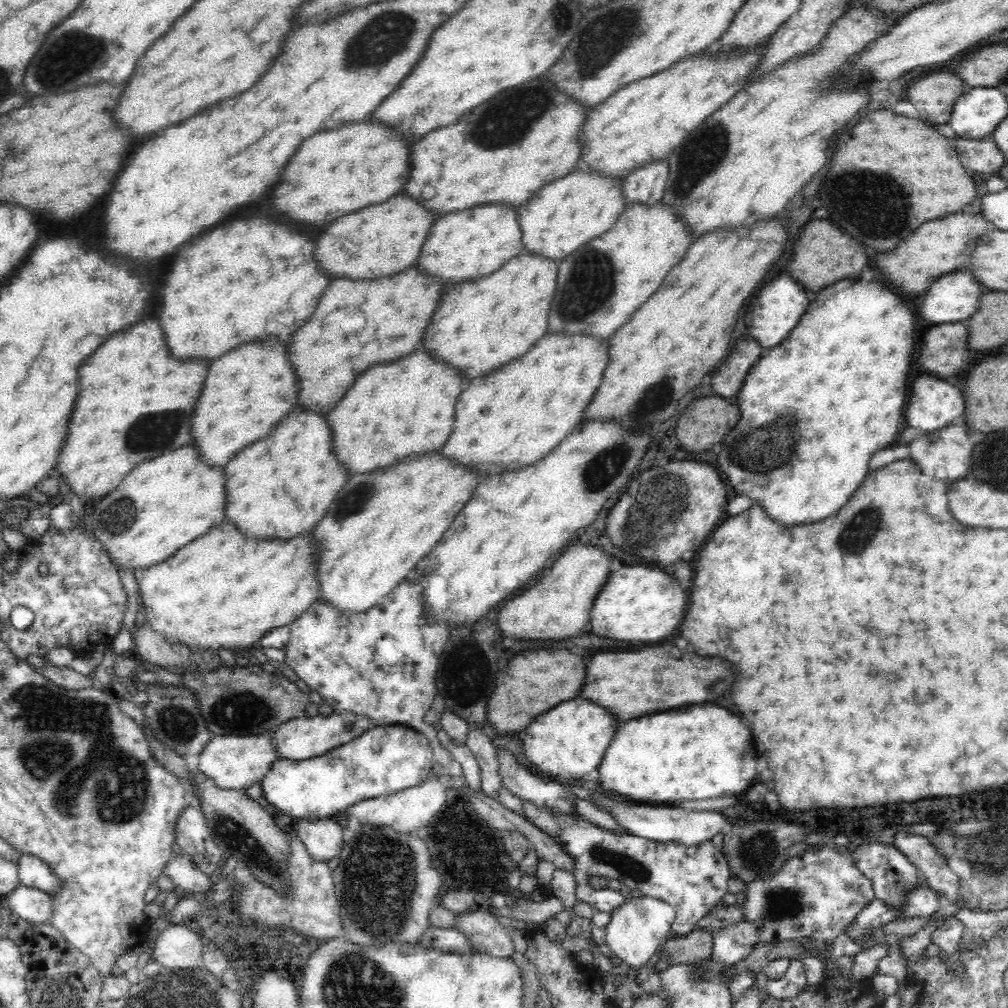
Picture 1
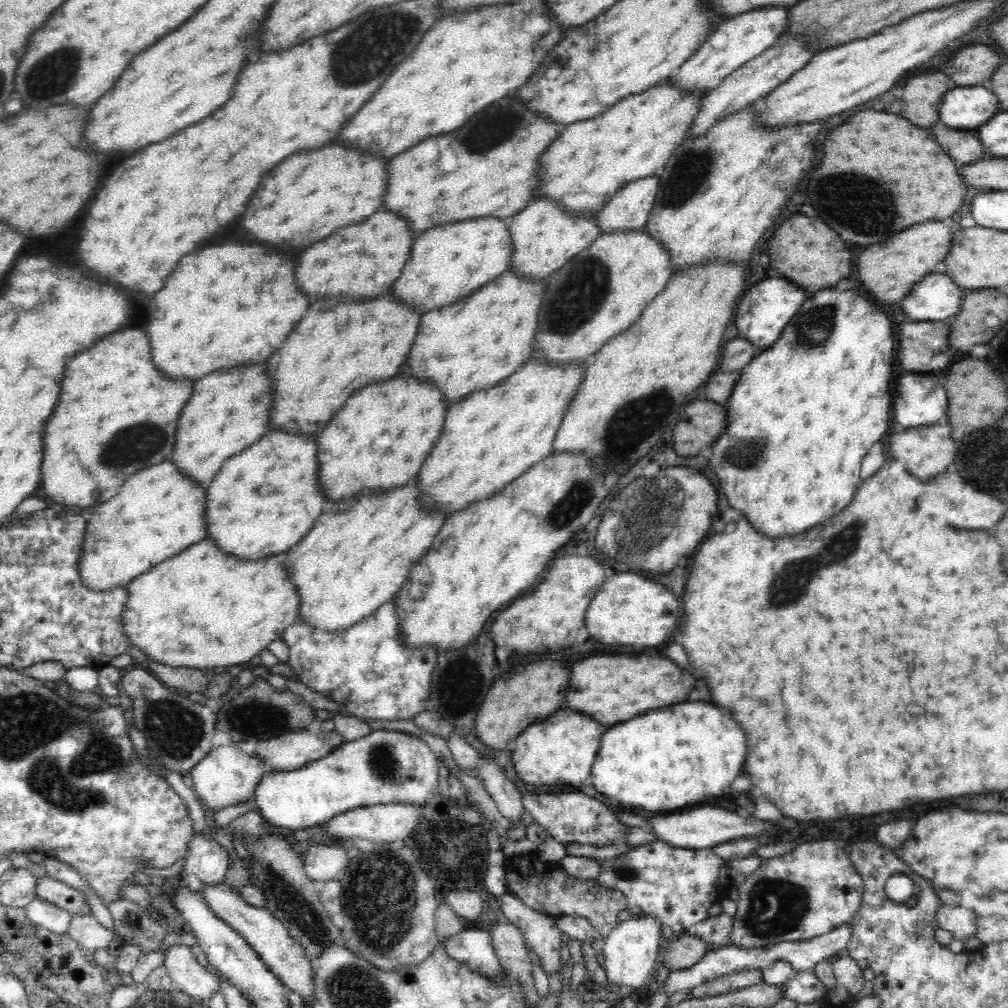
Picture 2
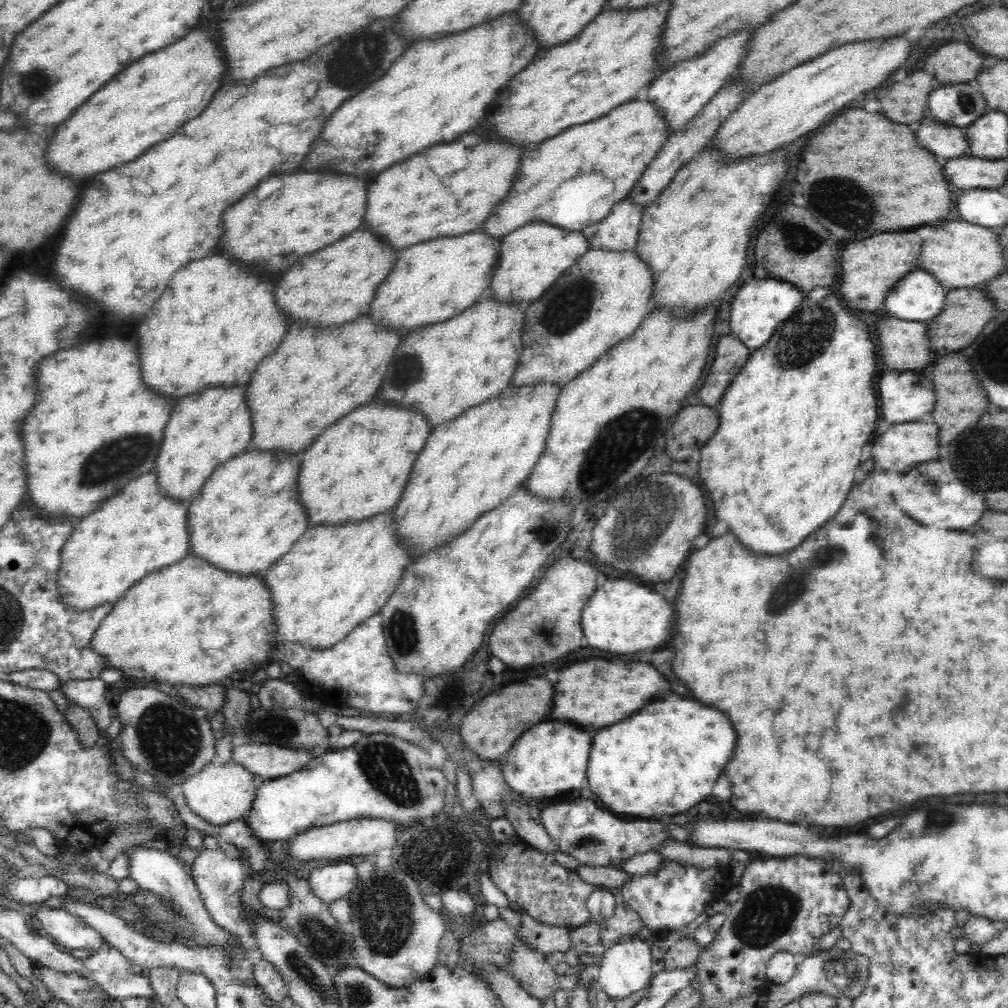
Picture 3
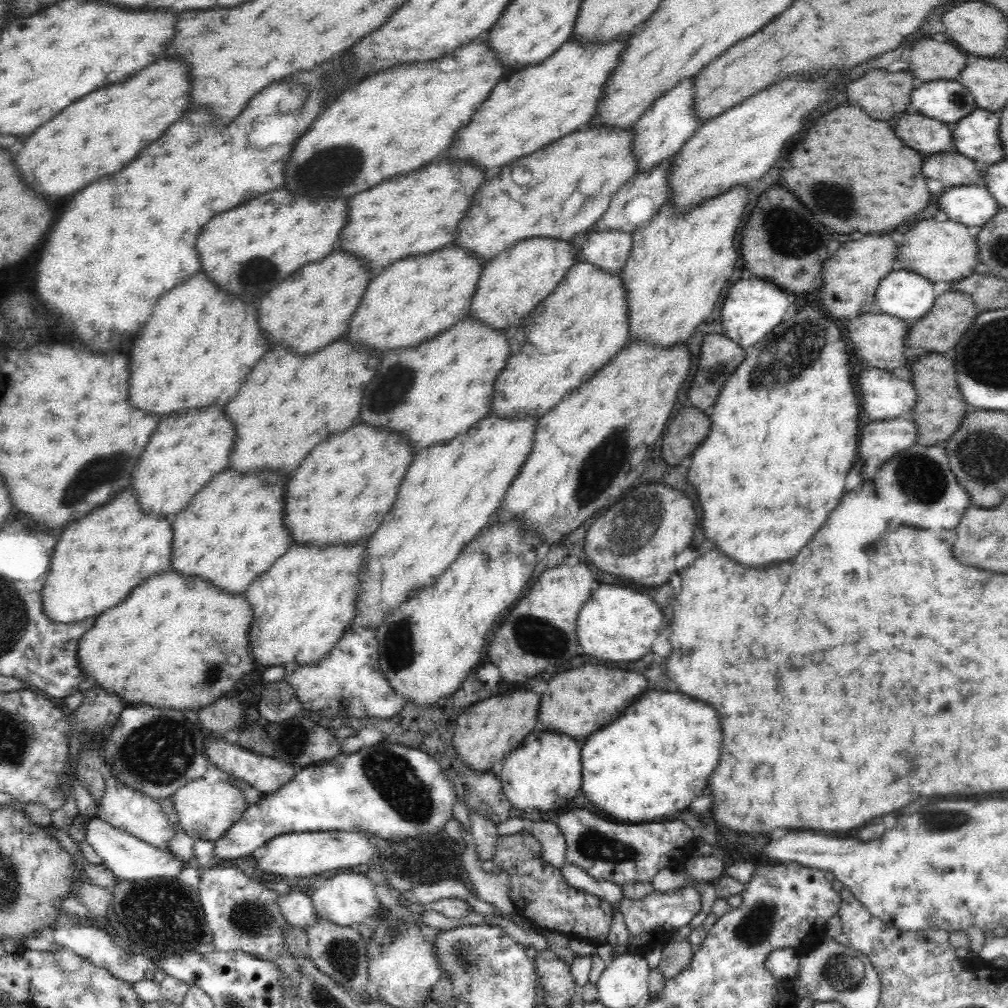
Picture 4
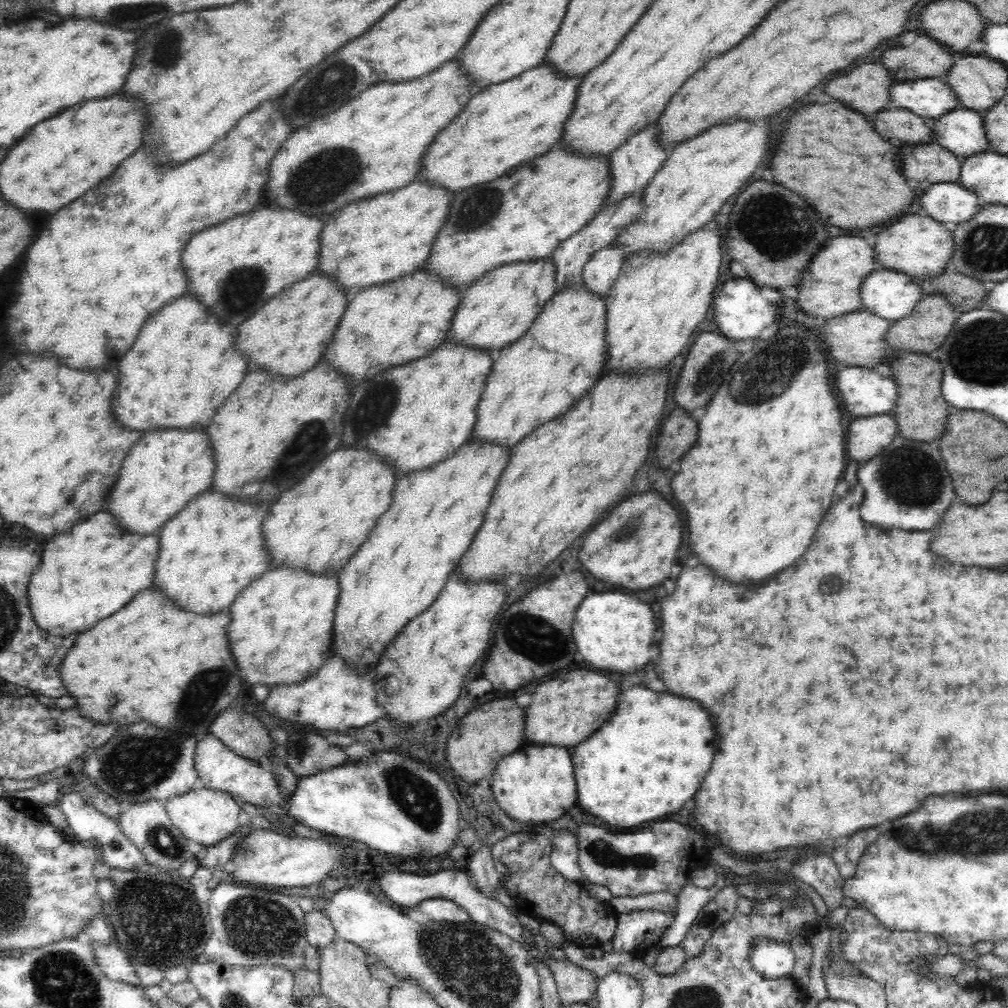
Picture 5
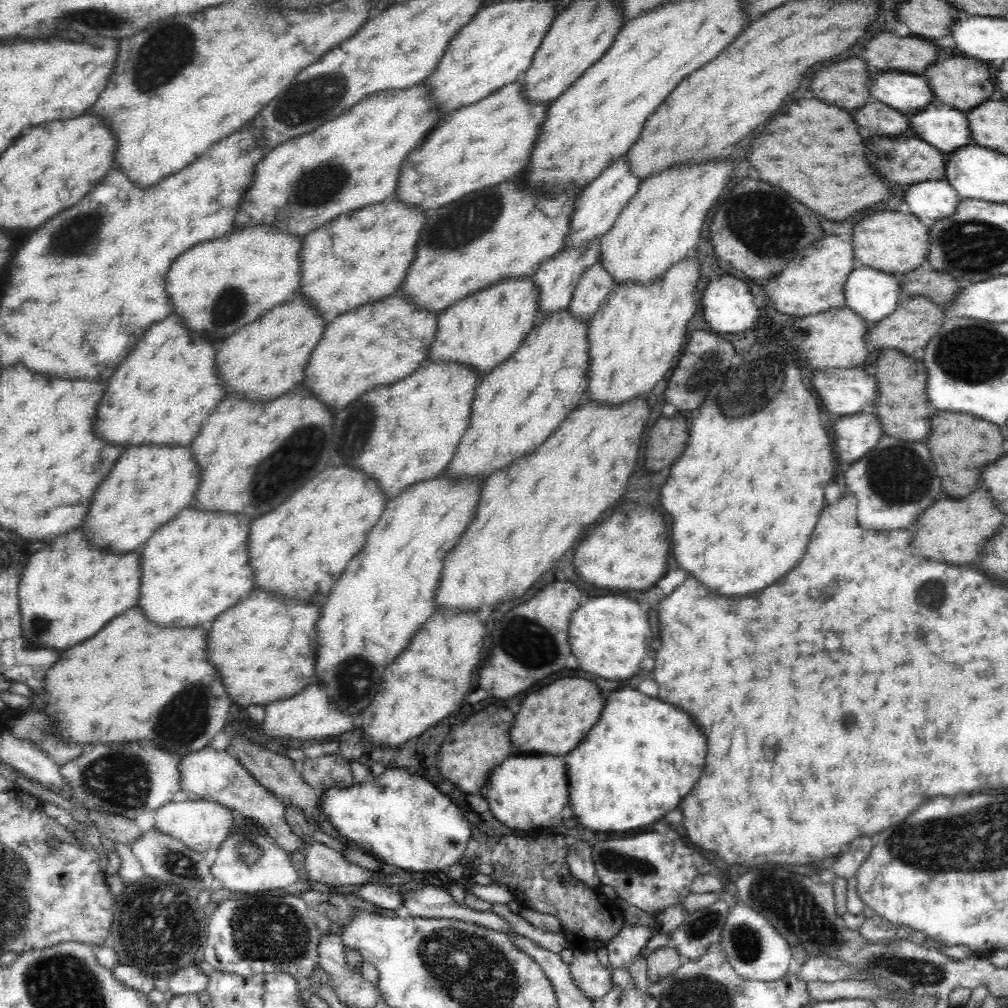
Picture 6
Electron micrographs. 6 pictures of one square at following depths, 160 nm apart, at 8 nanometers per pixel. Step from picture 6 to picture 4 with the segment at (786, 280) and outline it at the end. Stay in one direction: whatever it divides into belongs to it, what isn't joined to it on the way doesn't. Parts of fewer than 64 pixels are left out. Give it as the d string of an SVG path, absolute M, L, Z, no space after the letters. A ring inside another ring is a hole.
M864 236L840 246L822 264L822 284L818 294L822 311L845 320L870 312L878 283L896 267L894 254L898 252L899 246L894 244L890 236Z

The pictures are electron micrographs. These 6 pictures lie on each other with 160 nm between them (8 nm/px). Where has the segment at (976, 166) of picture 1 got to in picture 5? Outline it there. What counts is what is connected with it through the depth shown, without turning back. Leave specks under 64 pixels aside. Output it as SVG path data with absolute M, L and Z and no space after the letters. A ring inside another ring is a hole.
M888 105L882 116L876 116L874 124L878 124L878 132L886 136L894 144L894 138L902 144L926 144L932 139L932 131L928 120L908 110Z

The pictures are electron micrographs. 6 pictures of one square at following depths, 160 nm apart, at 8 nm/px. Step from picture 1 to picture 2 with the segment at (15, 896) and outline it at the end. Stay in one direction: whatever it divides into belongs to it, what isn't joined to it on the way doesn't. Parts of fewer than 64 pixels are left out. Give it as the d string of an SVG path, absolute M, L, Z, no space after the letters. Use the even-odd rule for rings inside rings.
M40 898L32 901L26 908L29 919L52 933L68 933L70 913L60 907L42 901Z

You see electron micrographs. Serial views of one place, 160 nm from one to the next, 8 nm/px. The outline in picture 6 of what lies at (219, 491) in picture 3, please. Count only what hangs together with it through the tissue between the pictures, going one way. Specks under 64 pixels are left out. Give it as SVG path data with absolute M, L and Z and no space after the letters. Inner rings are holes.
M193 504L183 509L174 520L170 520L168 524L164 524L162 528L158 528L158 532L153 534L140 550L140 578L141 588L138 590L137 606L141 608L142 613L150 620L158 620L158 624L178 624L178 628L190 627L207 627L222 612L226 612L227 608L242 600L247 594L254 590L255 581L252 569L248 560L248 551L246 551L246 538L248 538L248 526L250 526L250 518L248 516L240 516L240 514L226 514L226 512L201 512L195 510Z

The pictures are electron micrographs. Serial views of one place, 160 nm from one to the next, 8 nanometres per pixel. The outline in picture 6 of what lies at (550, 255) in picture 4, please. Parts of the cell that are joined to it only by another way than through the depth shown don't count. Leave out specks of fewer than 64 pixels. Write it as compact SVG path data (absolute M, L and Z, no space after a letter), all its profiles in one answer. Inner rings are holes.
M532 278L502 280L464 297L437 315L436 336L426 358L466 364L483 378L518 350L538 322L538 290Z

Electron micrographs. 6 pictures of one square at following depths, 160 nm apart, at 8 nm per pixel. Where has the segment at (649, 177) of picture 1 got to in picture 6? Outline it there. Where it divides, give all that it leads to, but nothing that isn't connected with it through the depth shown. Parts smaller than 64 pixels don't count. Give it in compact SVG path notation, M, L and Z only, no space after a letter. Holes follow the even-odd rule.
M600 263L589 266L580 276L567 306L570 315L576 320L588 322L615 287L612 277Z

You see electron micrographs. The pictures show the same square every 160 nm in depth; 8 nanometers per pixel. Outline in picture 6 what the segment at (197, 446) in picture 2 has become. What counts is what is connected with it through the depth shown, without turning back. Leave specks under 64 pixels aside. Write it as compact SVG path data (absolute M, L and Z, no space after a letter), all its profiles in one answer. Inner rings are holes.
M156 444L128 448L118 458L118 464L114 464L114 472L110 472L110 476L100 484L98 496L94 496L94 504L90 504L90 516L86 516L82 528L86 528L86 536L94 536L94 540L98 540L96 546L101 550L104 544L104 551L110 552L106 550L106 546L110 544L108 548L112 548L112 552L118 552L118 555L129 553L144 545L162 524L188 508L200 482L198 465L190 448L158 448Z

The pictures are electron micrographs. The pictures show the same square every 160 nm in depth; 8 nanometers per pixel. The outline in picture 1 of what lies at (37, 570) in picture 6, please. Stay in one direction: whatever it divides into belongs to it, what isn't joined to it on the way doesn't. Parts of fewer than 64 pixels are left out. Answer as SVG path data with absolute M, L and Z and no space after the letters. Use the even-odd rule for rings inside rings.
M184 446L164 456L158 456L154 460L146 460L138 464L118 487L98 502L94 506L94 514L90 521L92 534L102 545L104 555L110 559L114 567L118 568L118 571L123 569L136 573L140 569L164 562L180 550L180 547L186 546L189 542L206 534L214 525L224 521L225 501L224 467L211 468L203 464L195 446Z

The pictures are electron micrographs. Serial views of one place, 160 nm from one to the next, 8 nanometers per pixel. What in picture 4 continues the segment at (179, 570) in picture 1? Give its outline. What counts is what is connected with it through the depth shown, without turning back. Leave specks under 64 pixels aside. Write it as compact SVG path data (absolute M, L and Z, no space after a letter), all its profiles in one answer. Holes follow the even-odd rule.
M172 570L158 576L150 577L149 580L140 584L137 588L130 591L130 594L112 608L106 610L95 618L96 624L81 636L76 648L76 656L78 667L84 673L84 678L92 678L96 684L104 690L108 690L110 694L116 694L124 706L126 704L138 704L138 700L150 700L150 704L170 704L170 708L178 708L178 710L196 710L205 709L219 698L229 696L237 682L240 682L248 672L252 671L255 664L250 655L249 631L250 622L252 622L252 609L246 601L244 594L230 595L224 591L220 592L219 588L209 584L202 577L184 576Z

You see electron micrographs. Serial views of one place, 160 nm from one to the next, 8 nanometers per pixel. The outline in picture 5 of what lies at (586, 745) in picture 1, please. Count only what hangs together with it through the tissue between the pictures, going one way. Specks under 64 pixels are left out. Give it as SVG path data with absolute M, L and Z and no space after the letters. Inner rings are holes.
M560 746L522 748L498 762L490 780L492 795L500 809L518 822L552 822L576 804L576 782L570 752Z

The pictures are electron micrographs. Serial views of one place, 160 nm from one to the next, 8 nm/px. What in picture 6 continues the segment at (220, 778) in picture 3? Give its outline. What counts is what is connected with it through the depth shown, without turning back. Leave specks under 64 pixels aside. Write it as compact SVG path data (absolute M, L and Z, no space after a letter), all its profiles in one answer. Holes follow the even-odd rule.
M177 798L163 804L153 817L154 829L162 831L162 834L184 843L184 846L203 855L220 847L220 844L232 833L237 820L237 816L226 805L216 801L191 801L188 798Z

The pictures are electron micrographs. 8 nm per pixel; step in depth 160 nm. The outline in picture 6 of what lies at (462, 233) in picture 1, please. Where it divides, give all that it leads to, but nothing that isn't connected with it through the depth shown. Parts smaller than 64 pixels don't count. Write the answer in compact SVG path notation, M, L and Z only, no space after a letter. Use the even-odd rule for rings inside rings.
M397 292L338 316L326 326L314 356L310 356L310 364L304 372L306 384L310 384L322 400L330 400L340 412L350 400L362 396L366 388L374 388L374 384L390 384L390 380L402 380L402 376L414 372L414 368L426 358L436 336L437 315L420 311L402 292Z

